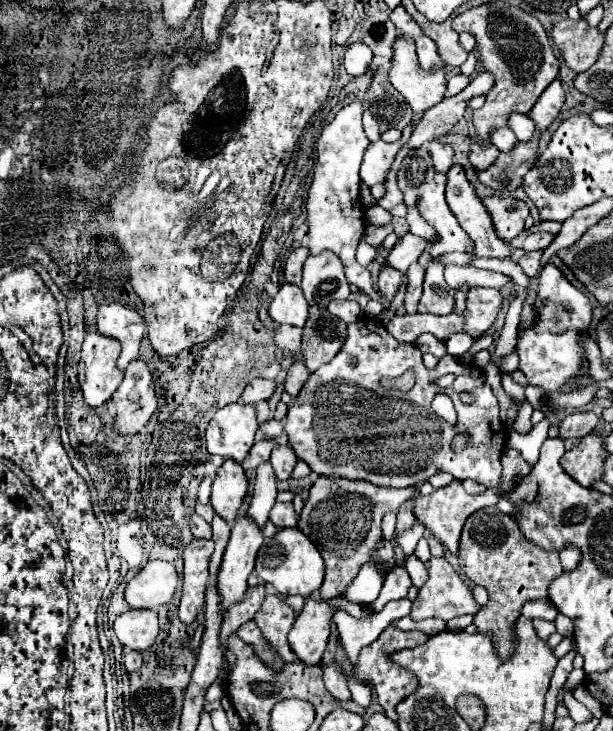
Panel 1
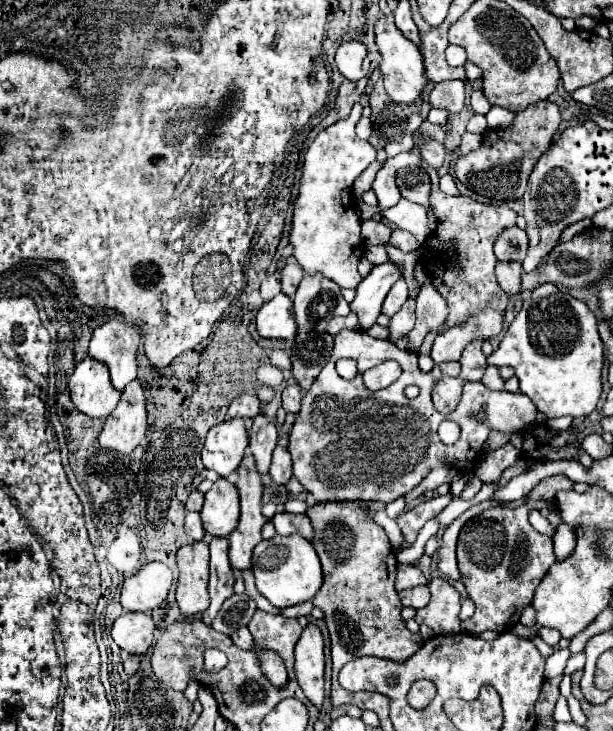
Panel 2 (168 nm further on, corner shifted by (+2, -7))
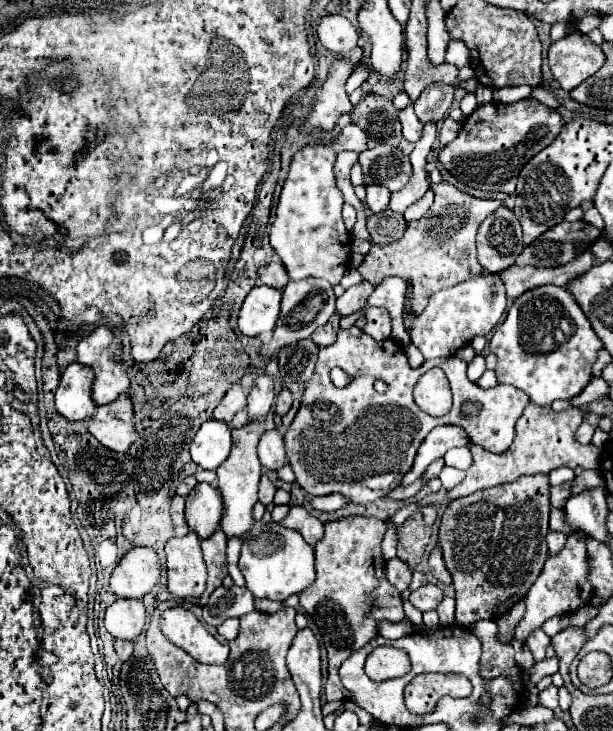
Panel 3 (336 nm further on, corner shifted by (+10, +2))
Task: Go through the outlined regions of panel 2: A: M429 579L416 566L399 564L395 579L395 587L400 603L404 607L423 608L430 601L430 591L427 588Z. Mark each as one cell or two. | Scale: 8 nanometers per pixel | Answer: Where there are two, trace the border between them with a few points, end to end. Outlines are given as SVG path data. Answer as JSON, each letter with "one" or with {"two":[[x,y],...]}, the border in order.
{"A":{"two":[[426,585],[415,585],[411,588],[397,591]]}}

